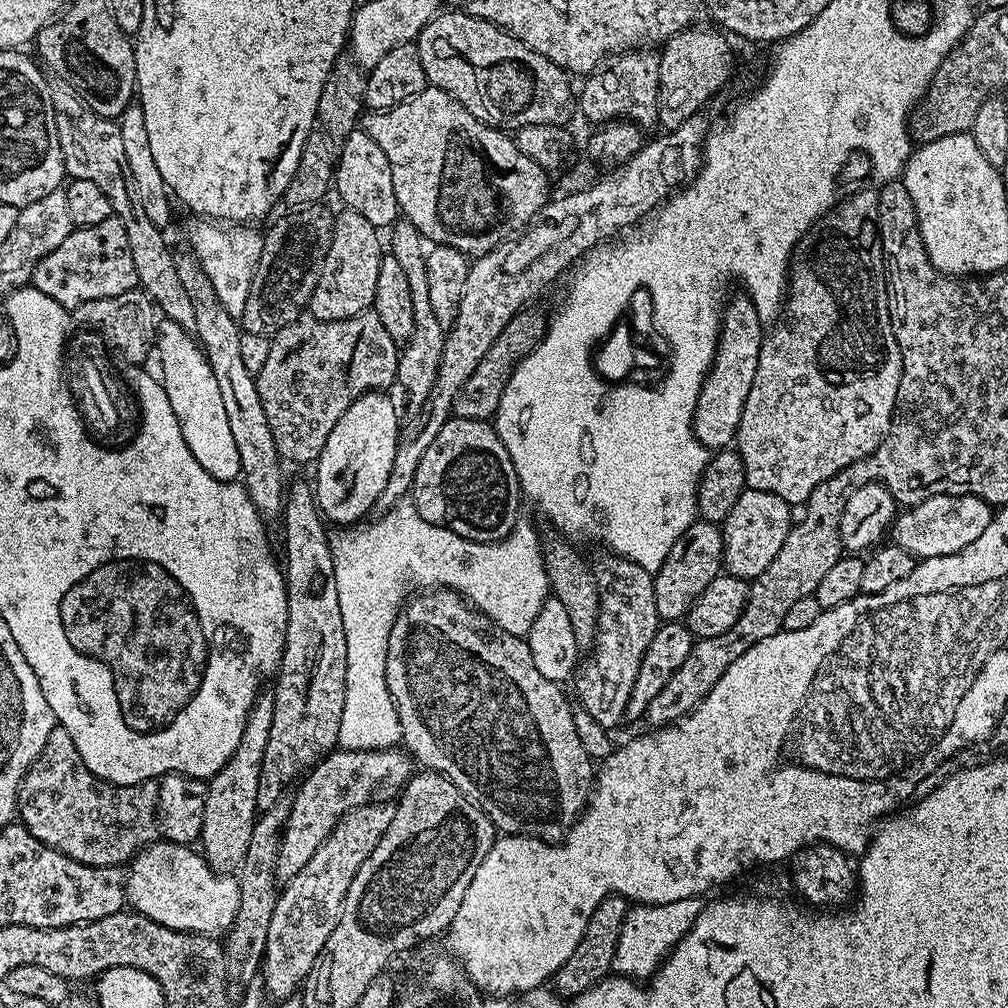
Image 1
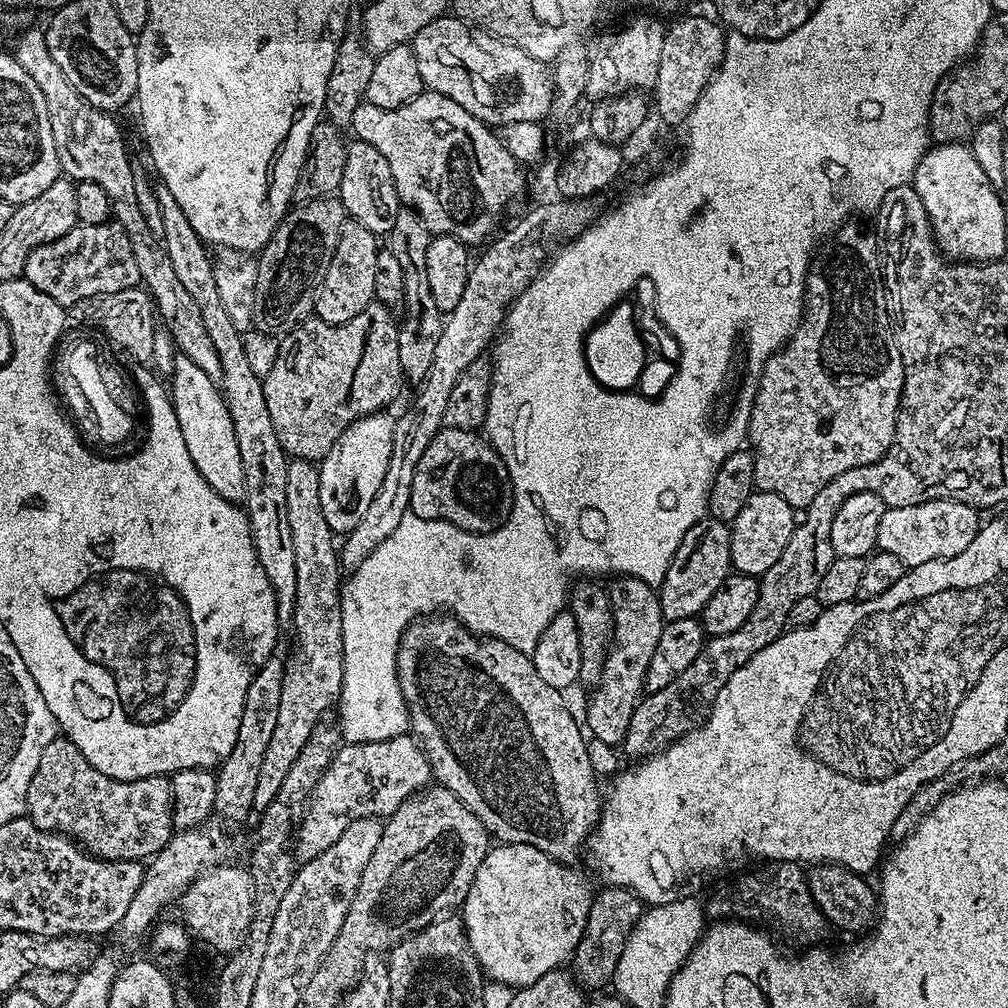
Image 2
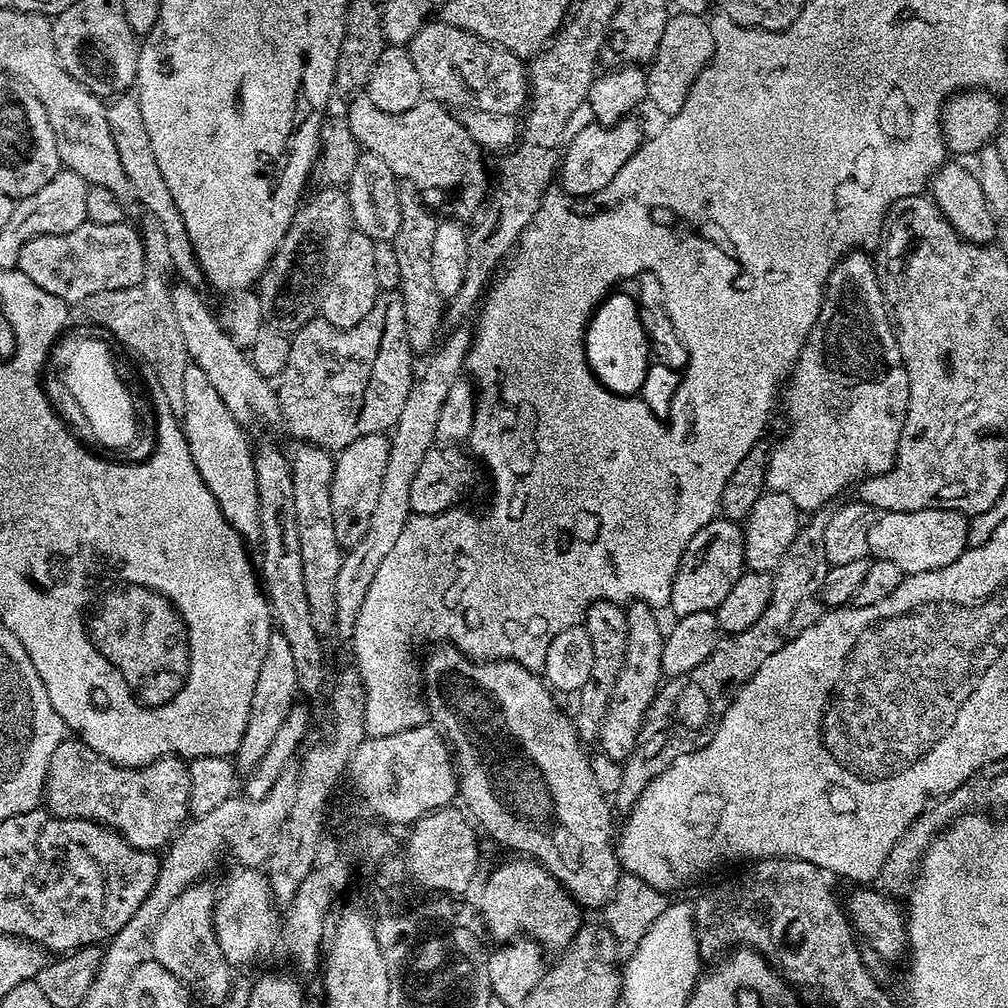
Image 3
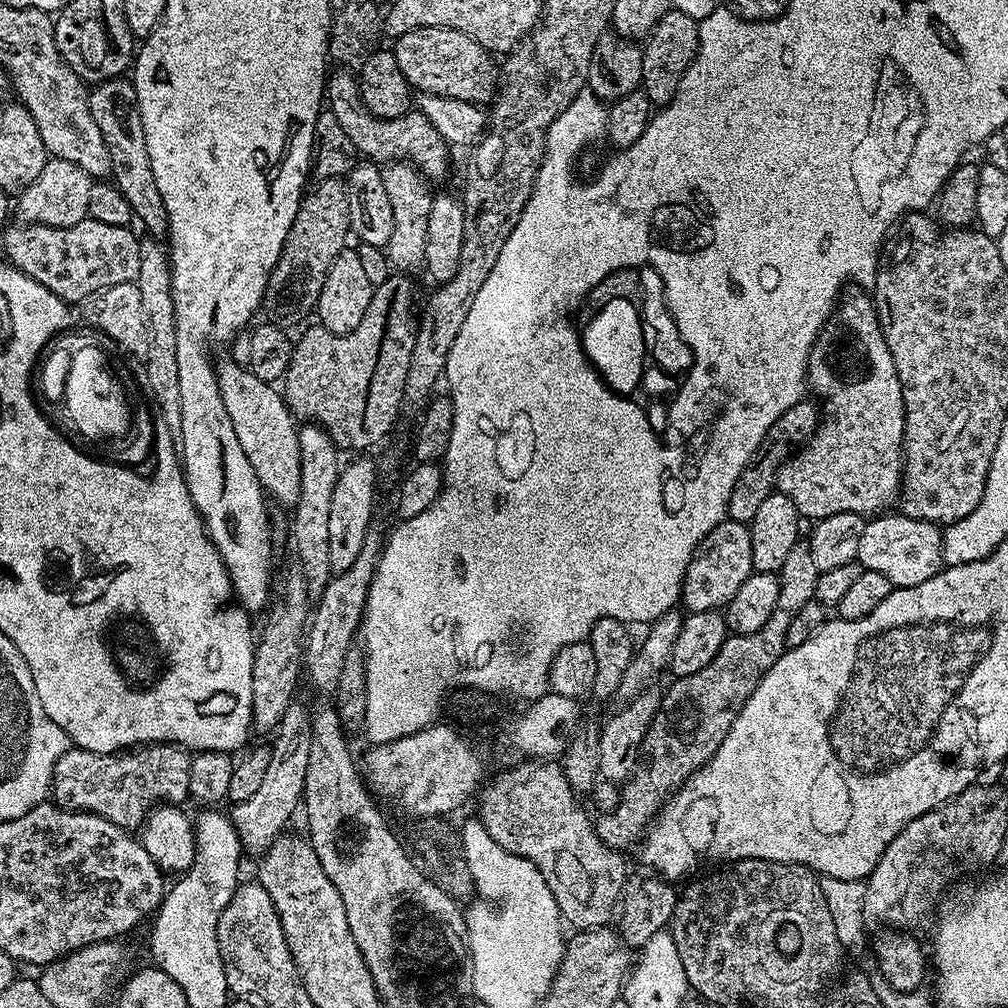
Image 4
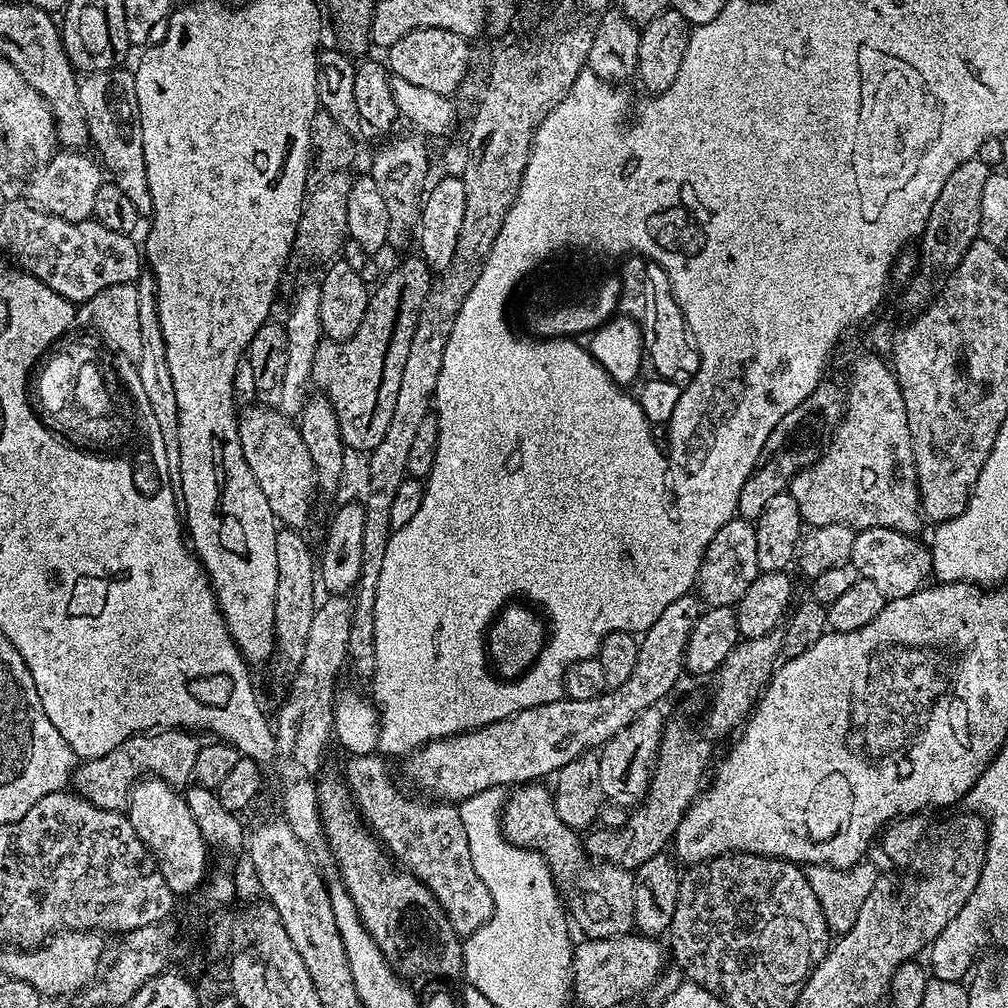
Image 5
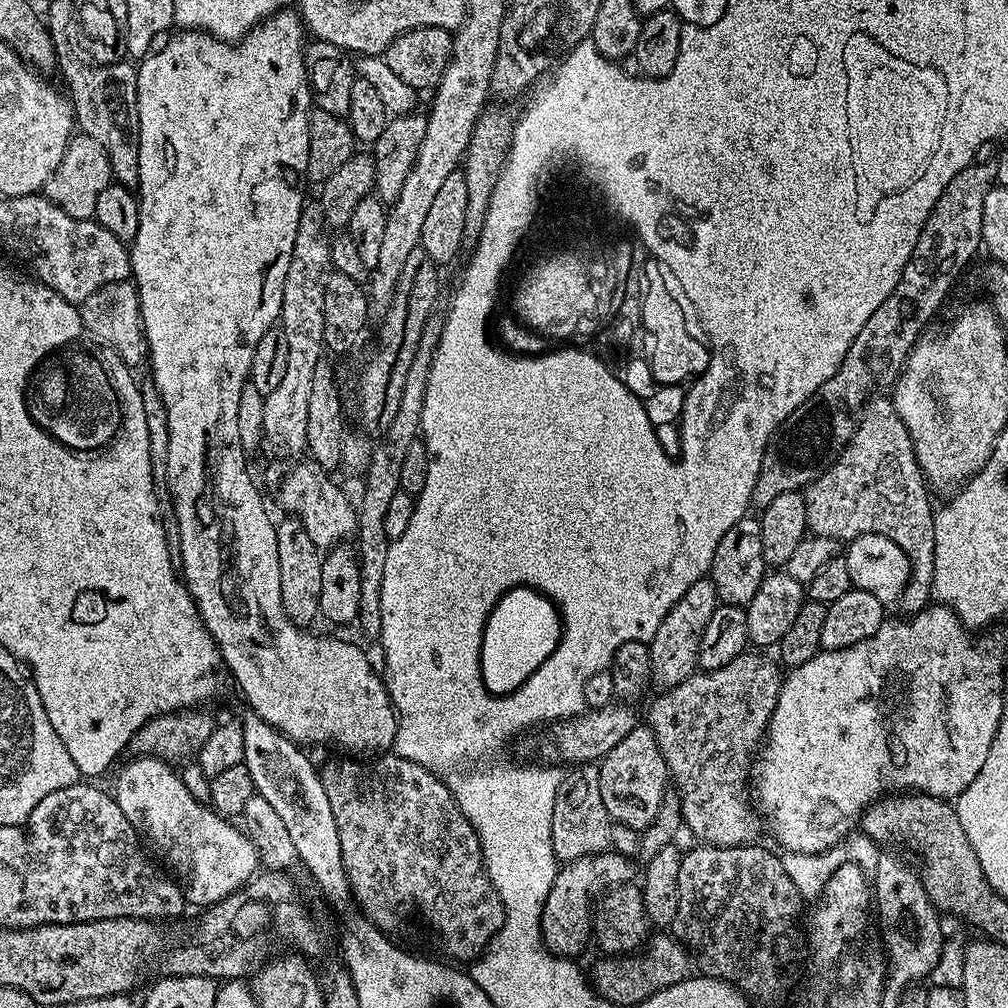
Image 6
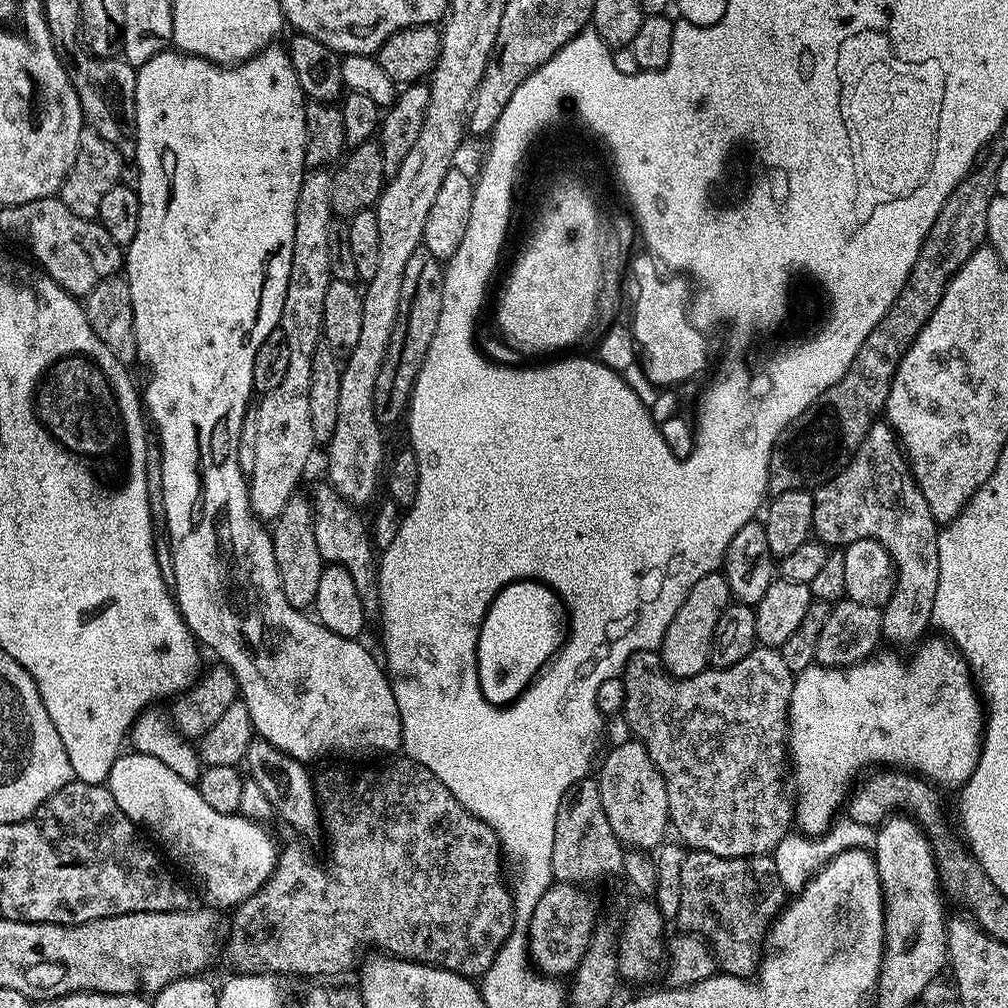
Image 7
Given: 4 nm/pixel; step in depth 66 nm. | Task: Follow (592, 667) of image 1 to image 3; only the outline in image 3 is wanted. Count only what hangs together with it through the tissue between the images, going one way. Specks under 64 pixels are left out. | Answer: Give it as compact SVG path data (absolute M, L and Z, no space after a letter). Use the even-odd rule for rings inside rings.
M633 602L627 605L628 641L624 654L624 668L621 669L608 699L604 717L600 719L598 748L601 753L612 760L623 762L634 748L638 740L638 730L644 721L650 702L654 702L662 683L660 663L662 662L662 646L665 633L660 632L660 624L656 621L657 613L648 604Z

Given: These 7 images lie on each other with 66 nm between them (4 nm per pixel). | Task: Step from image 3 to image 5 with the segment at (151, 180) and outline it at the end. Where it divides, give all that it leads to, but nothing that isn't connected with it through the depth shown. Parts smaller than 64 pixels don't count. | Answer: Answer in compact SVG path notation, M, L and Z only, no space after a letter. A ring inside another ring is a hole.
M127 67L89 72L79 77L78 98L86 114L88 139L100 151L99 163L107 179L123 190L141 214L151 213L150 182L146 178L146 154L142 150L142 126L136 93L136 73Z

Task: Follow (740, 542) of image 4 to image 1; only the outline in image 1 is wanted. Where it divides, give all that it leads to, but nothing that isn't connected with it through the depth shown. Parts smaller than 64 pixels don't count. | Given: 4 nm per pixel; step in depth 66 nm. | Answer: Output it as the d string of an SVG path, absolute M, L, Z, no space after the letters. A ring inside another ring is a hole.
M697 519L684 531L682 538L678 538L678 542L674 542L670 554L666 554L666 562L662 562L660 569L654 573L652 581L654 586L654 606L658 606L661 621L683 621L692 607L696 605L696 600L702 594L702 590L706 590L706 586L710 586L710 582L714 582L714 578L721 575L723 567L724 533L721 525L711 524L709 520Z

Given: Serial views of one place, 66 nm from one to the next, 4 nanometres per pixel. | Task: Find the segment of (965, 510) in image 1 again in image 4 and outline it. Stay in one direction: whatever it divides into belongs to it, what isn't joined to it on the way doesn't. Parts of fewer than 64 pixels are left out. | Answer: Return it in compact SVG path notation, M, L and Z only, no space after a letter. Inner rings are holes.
M880 514L869 519L862 530L862 538L858 538L858 554L856 560L861 569L877 572L892 583L893 588L909 588L918 586L918 582L926 582L942 568L944 555L944 537L941 529L929 520L915 520L903 514Z

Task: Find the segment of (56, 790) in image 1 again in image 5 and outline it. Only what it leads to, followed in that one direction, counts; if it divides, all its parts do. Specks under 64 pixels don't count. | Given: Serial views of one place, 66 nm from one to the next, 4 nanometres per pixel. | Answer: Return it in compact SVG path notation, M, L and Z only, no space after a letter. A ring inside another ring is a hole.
M166 728L151 734L131 736L126 742L114 746L110 754L77 763L70 784L76 795L86 798L94 806L111 812L124 812L133 786L145 778L165 780L173 788L183 789L192 780L194 761L201 747L201 737L182 728Z

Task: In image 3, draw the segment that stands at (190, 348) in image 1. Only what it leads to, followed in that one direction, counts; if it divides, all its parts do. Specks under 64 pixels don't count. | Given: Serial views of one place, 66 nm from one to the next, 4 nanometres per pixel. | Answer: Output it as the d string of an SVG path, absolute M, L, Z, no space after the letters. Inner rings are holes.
M192 382L186 383L185 402L182 413L182 427L192 461L200 481L208 488L209 494L220 508L225 520L240 533L241 537L257 531L257 494L256 479L250 448L244 441L241 425L226 410L226 402L218 398L214 386L201 383L195 388Z

